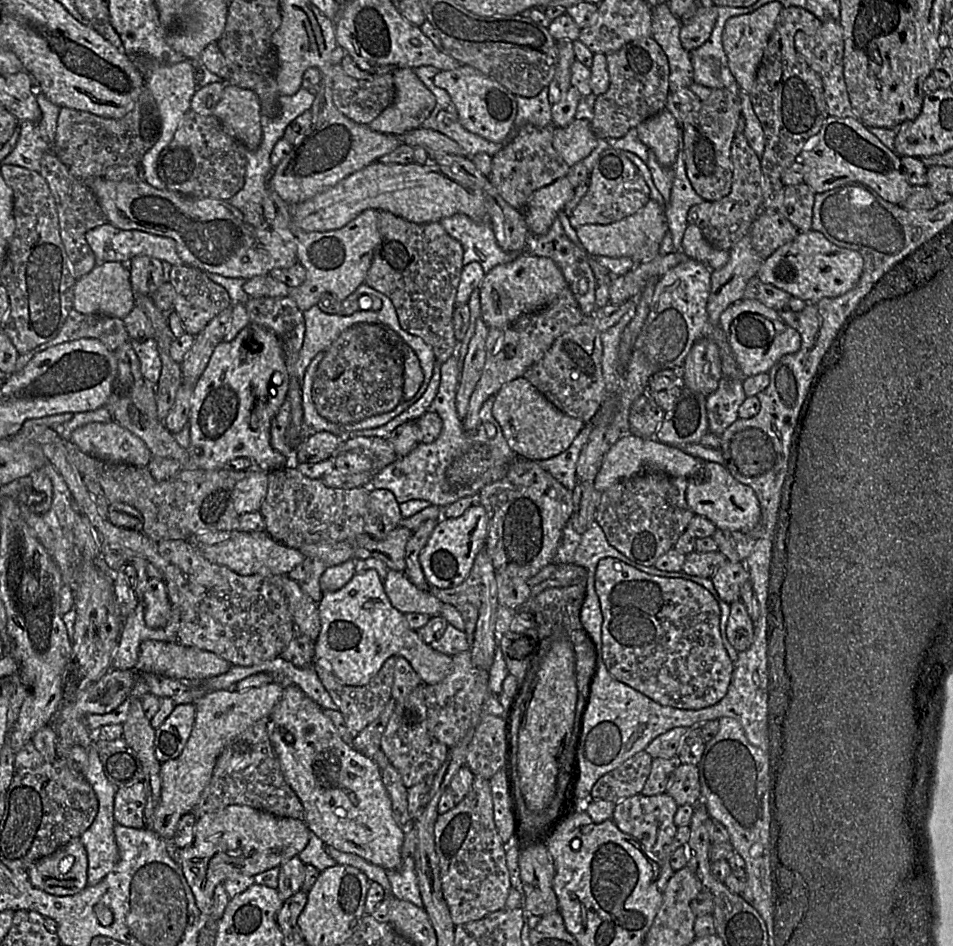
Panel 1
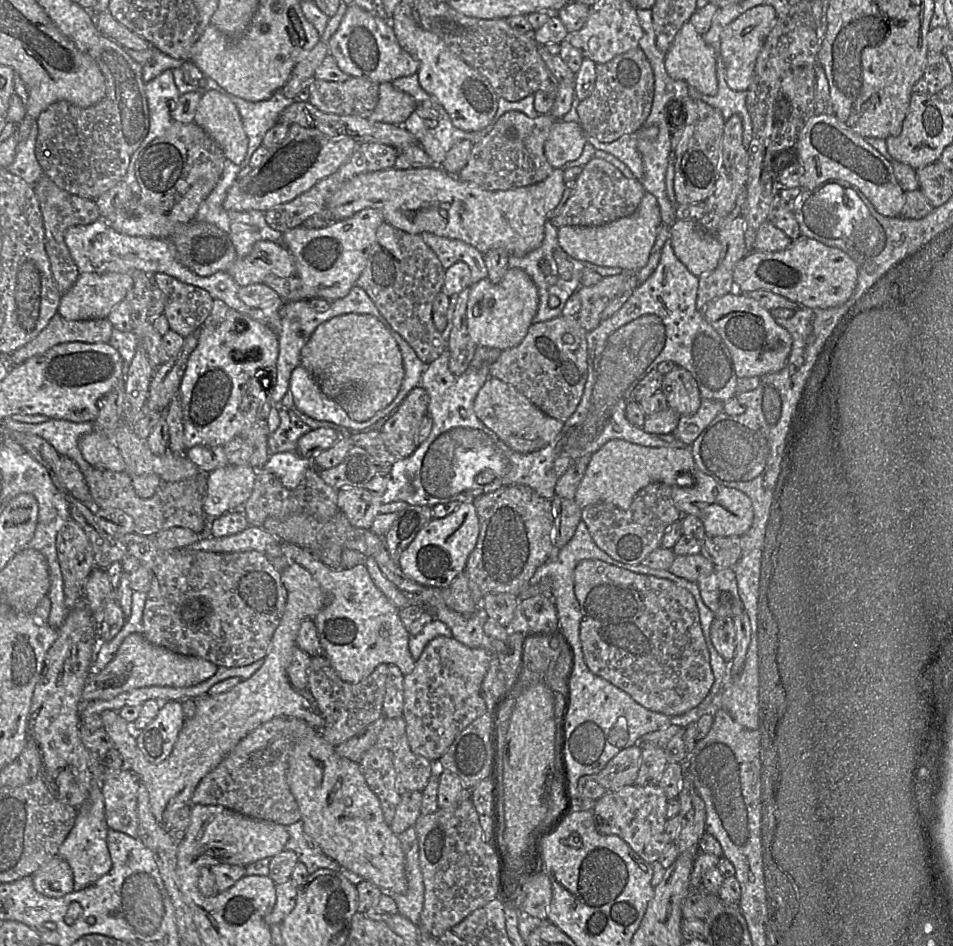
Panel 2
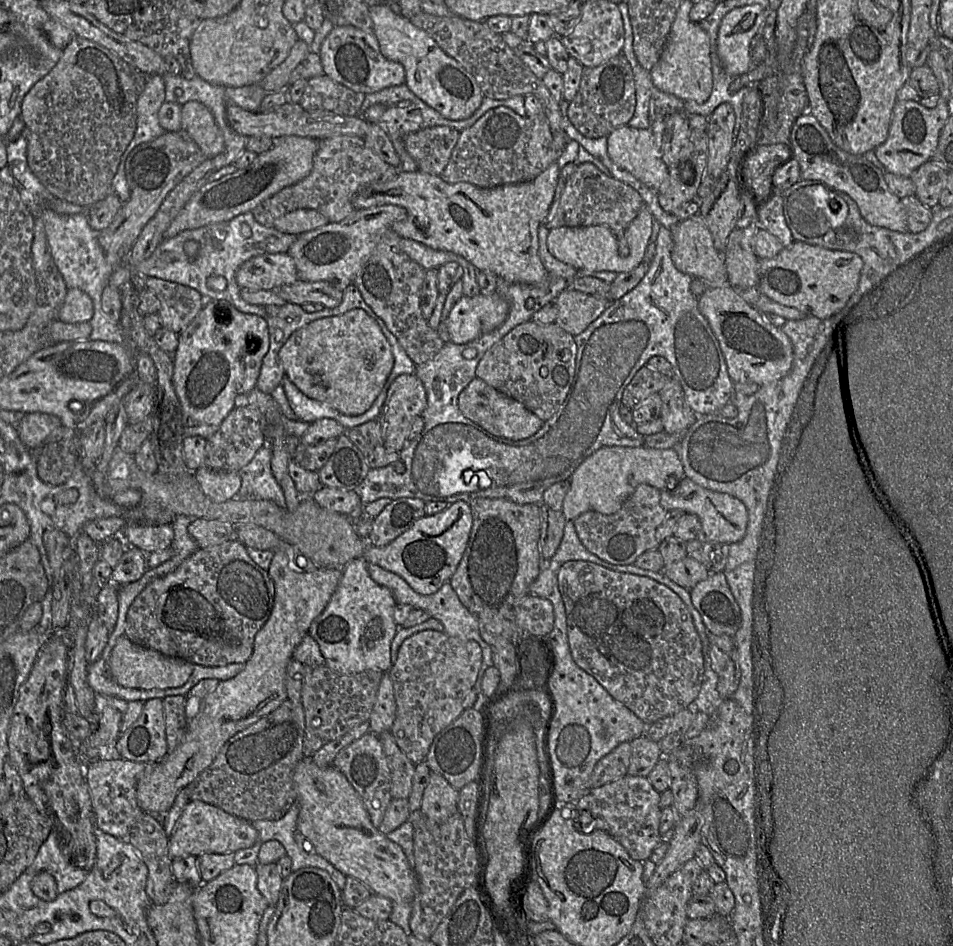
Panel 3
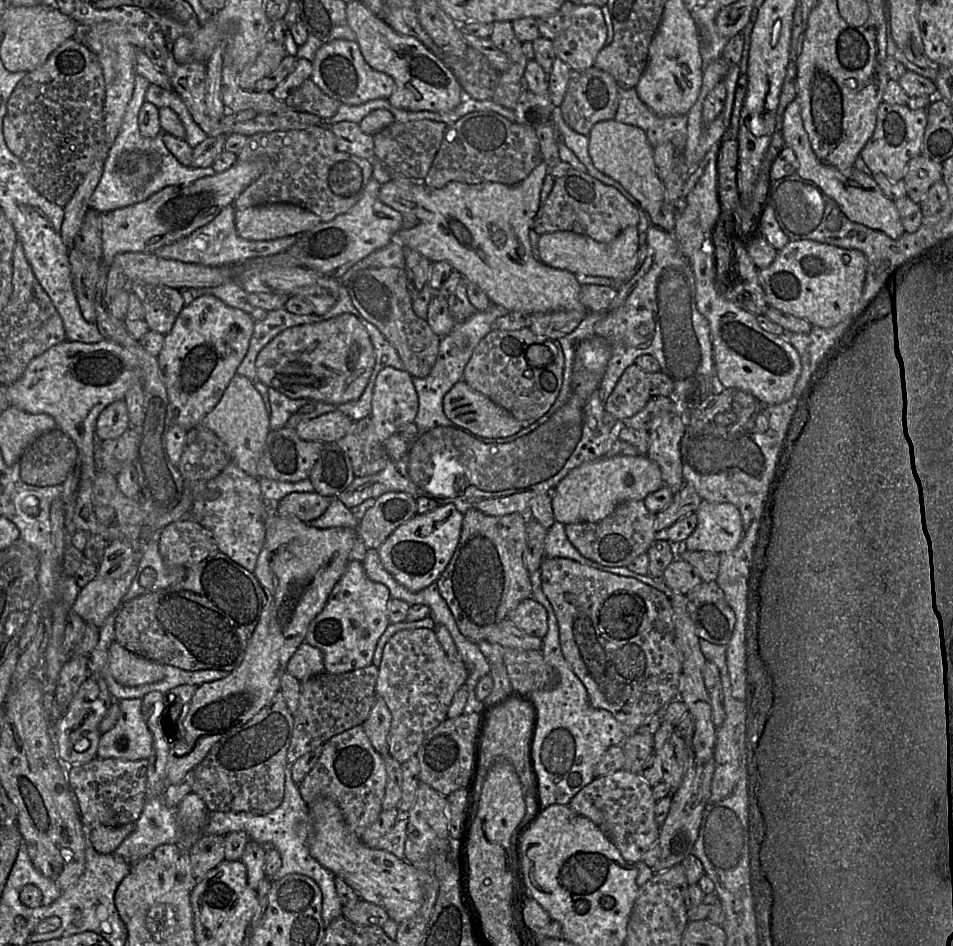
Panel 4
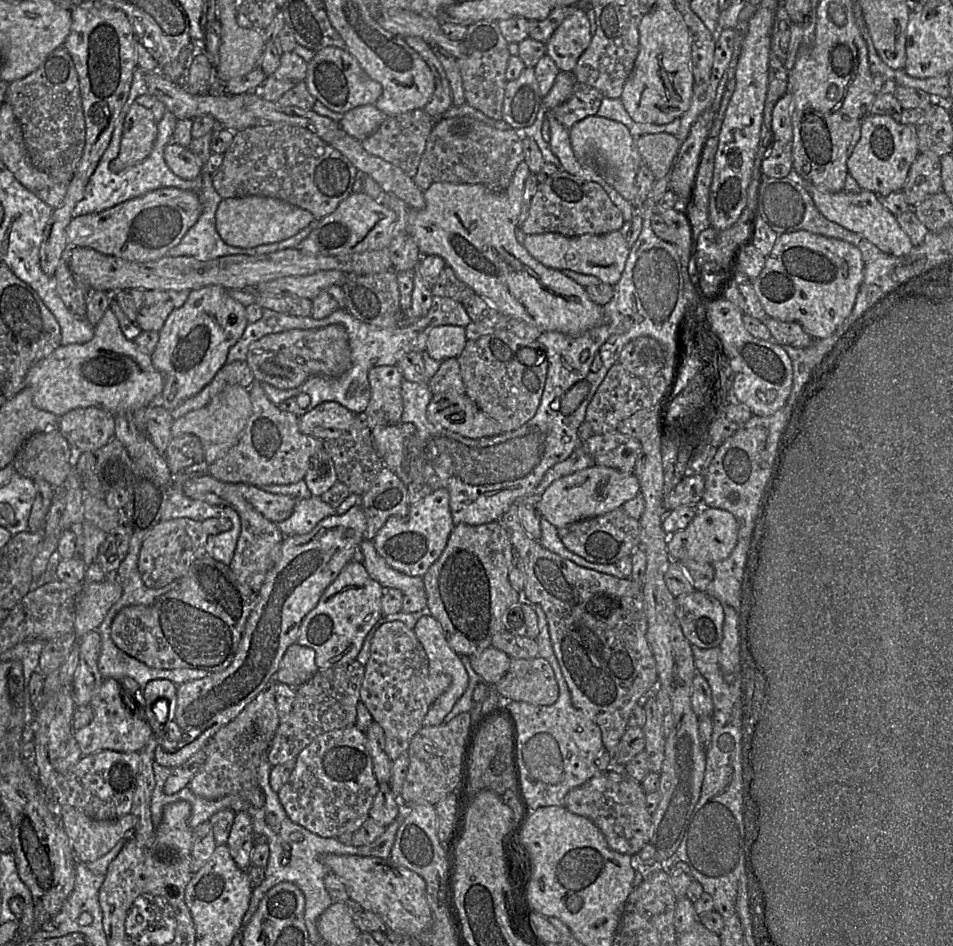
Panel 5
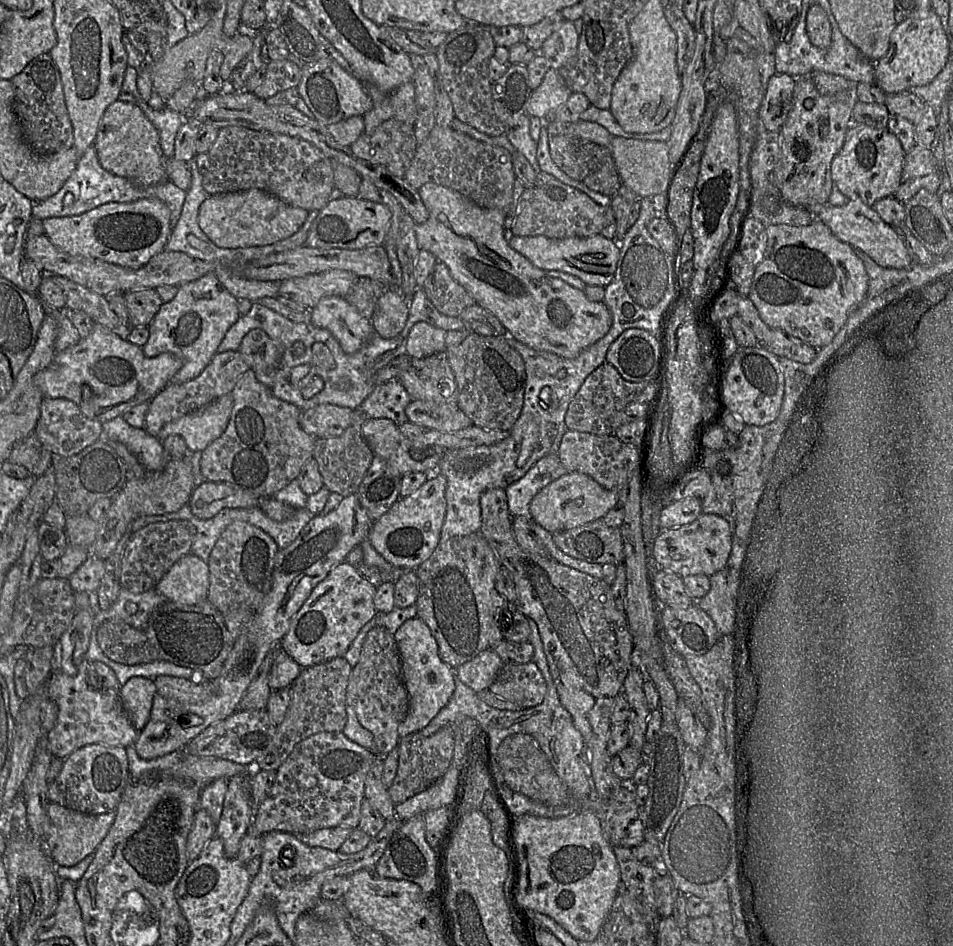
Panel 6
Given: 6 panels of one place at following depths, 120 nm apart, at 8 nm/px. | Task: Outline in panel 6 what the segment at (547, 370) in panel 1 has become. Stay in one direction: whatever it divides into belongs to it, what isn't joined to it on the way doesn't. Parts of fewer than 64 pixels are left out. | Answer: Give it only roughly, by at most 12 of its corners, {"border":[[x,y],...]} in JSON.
{"border":[[507,334],[446,349],[458,408],[510,432],[527,375]]}

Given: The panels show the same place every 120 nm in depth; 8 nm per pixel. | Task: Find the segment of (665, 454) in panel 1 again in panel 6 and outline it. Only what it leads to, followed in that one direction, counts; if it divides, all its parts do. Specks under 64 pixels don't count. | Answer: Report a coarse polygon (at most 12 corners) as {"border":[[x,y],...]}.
{"border":[[567,473],[532,500],[529,515],[555,534],[587,525],[619,496]]}

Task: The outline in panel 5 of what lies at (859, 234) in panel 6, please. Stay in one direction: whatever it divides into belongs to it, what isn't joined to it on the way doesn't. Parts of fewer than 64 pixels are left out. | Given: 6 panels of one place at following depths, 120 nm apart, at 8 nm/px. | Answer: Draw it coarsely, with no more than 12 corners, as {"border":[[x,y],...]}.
{"border":[[800,178],[829,221],[899,257],[913,245],[869,190],[827,192]]}

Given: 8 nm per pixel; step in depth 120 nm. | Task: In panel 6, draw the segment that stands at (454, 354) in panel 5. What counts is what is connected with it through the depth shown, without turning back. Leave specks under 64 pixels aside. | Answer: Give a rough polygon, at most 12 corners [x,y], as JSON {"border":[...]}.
{"border":[[425,322],[408,335],[406,355],[445,352],[447,332]]}

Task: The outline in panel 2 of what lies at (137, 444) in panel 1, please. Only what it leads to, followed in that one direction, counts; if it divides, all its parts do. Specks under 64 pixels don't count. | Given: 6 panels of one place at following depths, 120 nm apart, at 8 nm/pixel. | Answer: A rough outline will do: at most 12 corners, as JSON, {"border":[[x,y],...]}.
{"border":[[93,430],[79,448],[92,467],[125,472],[112,436]]}

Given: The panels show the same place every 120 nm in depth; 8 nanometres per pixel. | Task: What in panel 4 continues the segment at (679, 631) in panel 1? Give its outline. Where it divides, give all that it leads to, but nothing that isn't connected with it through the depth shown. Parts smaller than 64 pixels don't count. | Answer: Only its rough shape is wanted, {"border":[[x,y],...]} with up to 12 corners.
{"border":[[544,557],[541,588],[592,707],[626,738],[679,699],[662,591]]}

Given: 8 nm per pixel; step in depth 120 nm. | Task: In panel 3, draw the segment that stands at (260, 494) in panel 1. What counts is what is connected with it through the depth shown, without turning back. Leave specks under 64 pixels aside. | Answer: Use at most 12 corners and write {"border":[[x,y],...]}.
{"border":[[201,467],[194,473],[215,503],[241,488],[238,471]]}

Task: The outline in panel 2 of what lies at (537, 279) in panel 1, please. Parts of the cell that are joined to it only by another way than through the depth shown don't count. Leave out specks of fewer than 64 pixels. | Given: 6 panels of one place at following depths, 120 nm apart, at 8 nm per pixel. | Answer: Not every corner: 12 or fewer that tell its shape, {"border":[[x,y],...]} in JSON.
{"border":[[509,268],[471,285],[477,347],[515,347],[534,324],[537,286]]}

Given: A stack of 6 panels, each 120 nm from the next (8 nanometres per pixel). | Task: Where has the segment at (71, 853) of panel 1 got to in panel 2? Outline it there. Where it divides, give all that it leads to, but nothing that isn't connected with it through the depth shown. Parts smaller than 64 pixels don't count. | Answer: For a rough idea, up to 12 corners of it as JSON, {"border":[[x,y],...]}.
{"border":[[56,855],[32,874],[37,892],[74,891],[73,872]]}

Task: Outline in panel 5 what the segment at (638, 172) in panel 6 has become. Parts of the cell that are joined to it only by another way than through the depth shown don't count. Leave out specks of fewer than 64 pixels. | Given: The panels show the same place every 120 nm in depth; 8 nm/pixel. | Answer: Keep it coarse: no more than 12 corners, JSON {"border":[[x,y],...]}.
{"border":[[660,133],[636,138],[656,181],[674,164],[680,141]]}

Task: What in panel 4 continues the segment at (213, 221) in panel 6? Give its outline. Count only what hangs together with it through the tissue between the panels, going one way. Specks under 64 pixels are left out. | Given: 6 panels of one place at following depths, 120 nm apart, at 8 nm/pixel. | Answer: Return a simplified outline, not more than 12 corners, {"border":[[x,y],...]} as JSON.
{"border":[[288,203],[238,209],[238,235],[302,234],[321,222]]}

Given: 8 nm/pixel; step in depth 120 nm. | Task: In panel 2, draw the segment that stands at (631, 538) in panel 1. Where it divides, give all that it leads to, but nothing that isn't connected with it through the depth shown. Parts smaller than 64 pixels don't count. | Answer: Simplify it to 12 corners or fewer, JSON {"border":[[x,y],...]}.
{"border":[[671,486],[582,510],[595,544],[642,564],[682,516]]}

